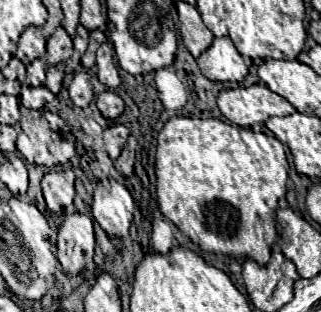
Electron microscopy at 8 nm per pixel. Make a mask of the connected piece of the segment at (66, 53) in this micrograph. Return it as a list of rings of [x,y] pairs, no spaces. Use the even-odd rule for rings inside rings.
[[[59,26],[55,30],[55,34],[47,40],[47,54],[45,54],[45,62],[47,64],[59,64],[69,60],[73,54],[73,40],[71,36],[65,32],[63,26]]]

